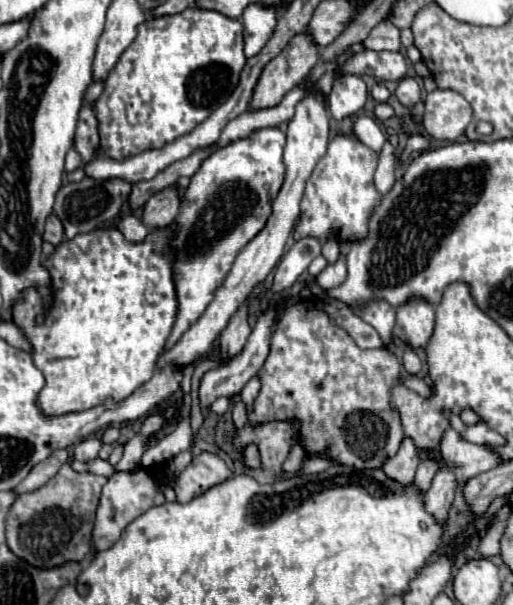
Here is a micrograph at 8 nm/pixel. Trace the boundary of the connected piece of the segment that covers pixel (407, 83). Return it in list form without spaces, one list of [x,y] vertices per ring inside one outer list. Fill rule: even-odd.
[[[401,78],[399,84],[397,84],[397,90],[395,90],[395,96],[403,106],[407,106],[407,108],[415,106],[419,102],[419,86],[417,86],[417,82],[413,78]]]

